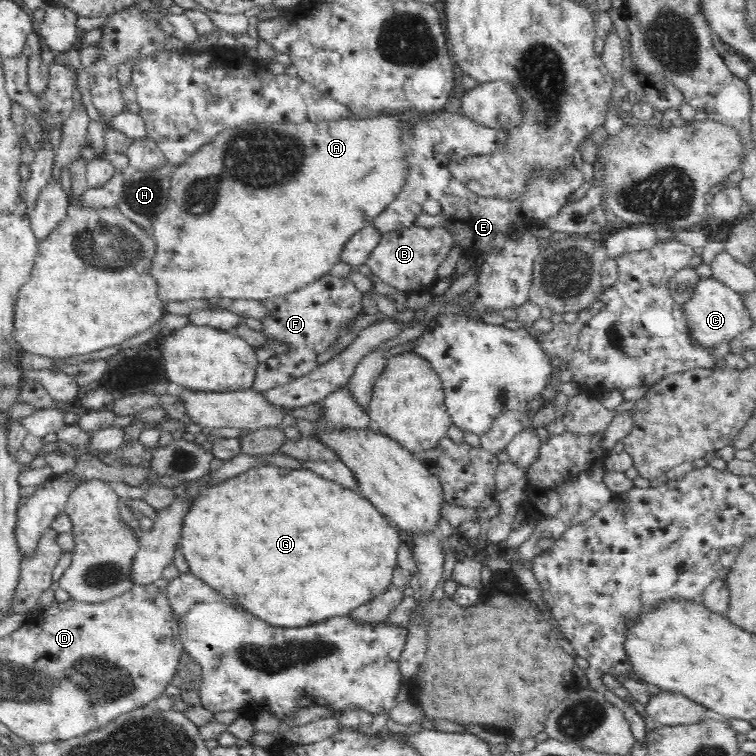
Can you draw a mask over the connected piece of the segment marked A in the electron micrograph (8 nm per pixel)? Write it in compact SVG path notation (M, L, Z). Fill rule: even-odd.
M349 113L347 118L334 122L304 122L304 124L259 125L250 124L246 128L227 129L218 134L210 143L206 143L190 158L186 159L171 178L171 187L168 193L166 207L153 222L155 240L155 255L151 265L152 277L167 301L182 302L189 299L215 299L218 297L266 299L288 294L290 291L300 290L303 286L318 281L323 275L329 274L333 267L340 263L341 252L346 242L365 228L371 225L374 218L386 210L386 206L394 202L405 178L405 161L401 148L402 119L399 115L378 116L359 120Z

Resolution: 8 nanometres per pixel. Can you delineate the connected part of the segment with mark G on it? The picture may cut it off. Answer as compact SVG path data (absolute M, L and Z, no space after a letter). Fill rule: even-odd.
M258 465L250 468L247 472L199 491L184 515L178 544L181 545L182 553L189 564L189 571L202 579L208 586L216 588L224 596L234 596L246 610L254 612L254 615L266 620L271 625L294 628L312 626L329 618L346 617L355 608L365 605L379 594L384 594L386 588L393 584L394 568L399 566L398 550L401 549L403 542L400 540L398 531L399 529L390 522L390 519L367 498L360 495L357 490L345 488L337 482L318 476L311 470Z

